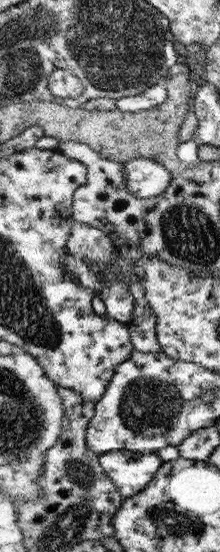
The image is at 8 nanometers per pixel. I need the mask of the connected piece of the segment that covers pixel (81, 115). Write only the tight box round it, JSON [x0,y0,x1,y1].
[29,72,191,171]

